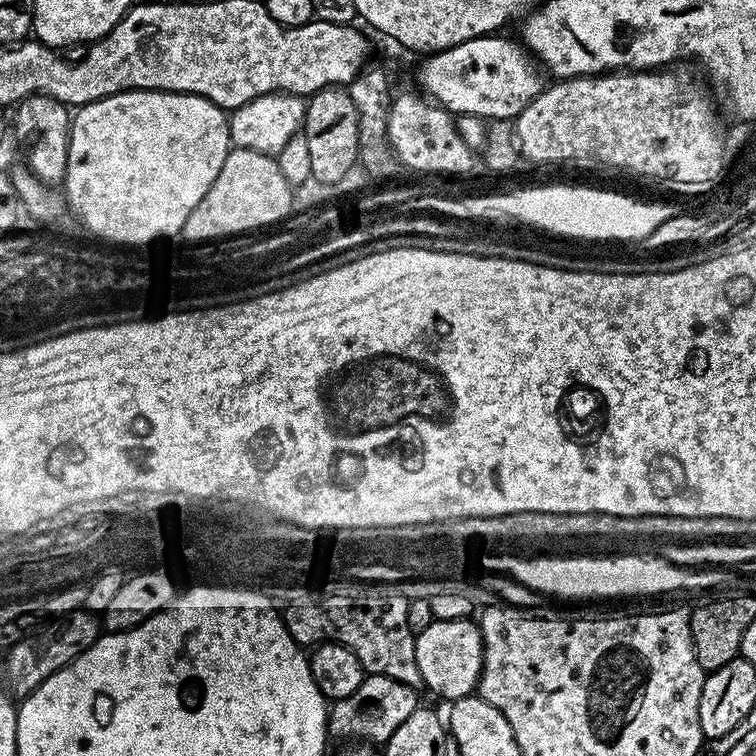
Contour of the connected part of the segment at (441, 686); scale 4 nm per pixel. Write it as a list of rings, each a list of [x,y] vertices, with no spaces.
[[[471,619],[433,620],[430,626],[426,626],[426,630],[416,633],[416,657],[425,689],[429,688],[445,702],[473,695],[480,682],[484,661],[484,643],[480,629]]]

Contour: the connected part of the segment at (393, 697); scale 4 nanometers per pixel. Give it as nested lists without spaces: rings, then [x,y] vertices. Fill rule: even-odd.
[[[365,675],[362,686],[345,700],[337,700],[328,713],[328,735],[333,741],[348,739],[348,742],[367,742],[372,746],[383,745],[414,714],[418,706],[417,689],[406,686],[394,678]]]

